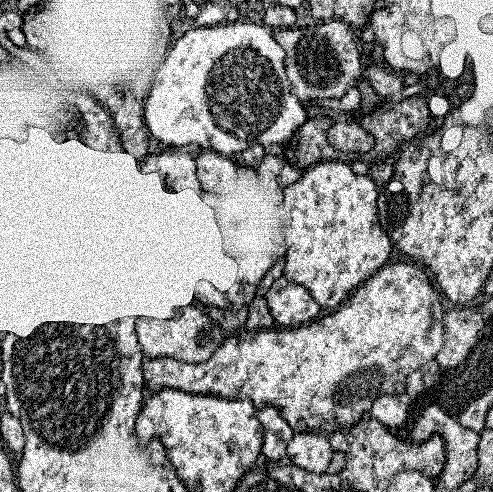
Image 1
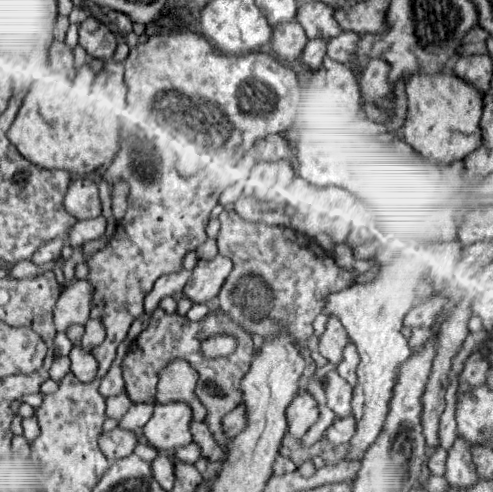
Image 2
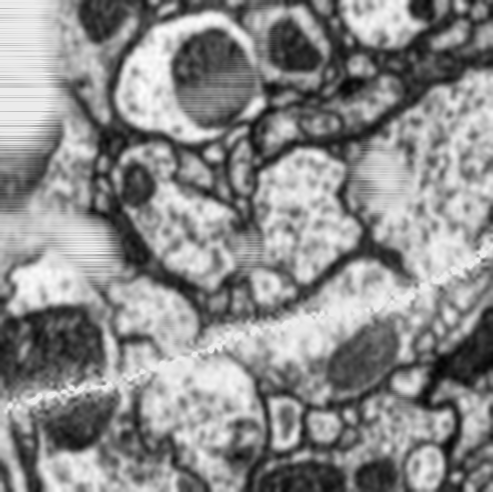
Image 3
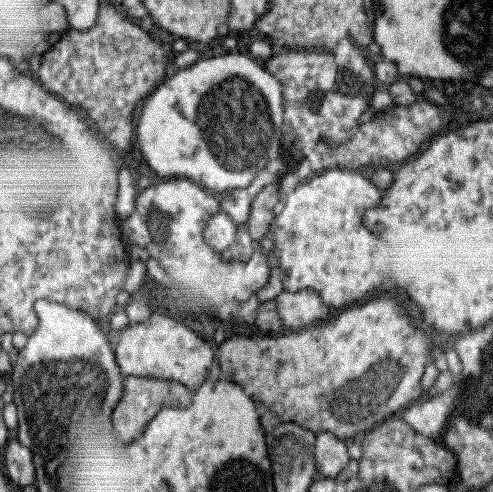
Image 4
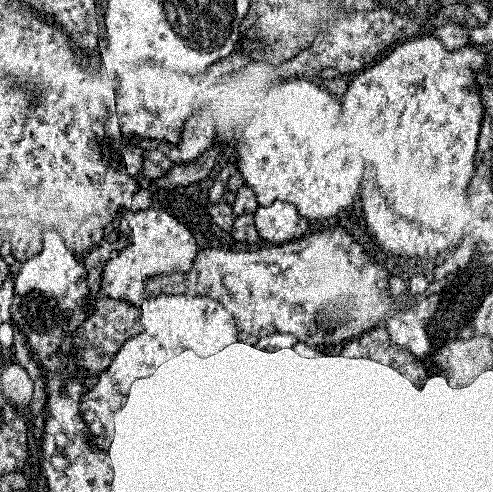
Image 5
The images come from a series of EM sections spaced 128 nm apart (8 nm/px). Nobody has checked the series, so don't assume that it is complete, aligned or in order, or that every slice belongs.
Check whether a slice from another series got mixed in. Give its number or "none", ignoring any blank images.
2

